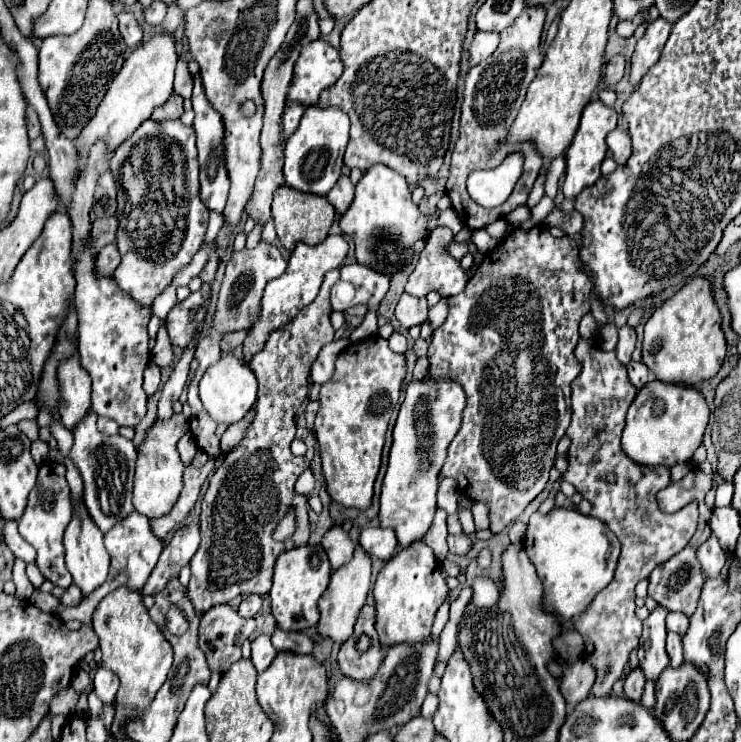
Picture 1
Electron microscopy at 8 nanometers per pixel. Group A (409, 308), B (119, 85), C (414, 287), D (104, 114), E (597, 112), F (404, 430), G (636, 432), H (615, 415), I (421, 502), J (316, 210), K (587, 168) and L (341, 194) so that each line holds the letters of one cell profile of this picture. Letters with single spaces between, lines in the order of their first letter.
A
B D
C
E K
F I
G
H
J
L

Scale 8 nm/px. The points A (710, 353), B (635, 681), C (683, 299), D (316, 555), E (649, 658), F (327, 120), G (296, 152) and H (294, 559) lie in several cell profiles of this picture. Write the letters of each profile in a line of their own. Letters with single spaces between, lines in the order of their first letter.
A C
B
D H
E
F G

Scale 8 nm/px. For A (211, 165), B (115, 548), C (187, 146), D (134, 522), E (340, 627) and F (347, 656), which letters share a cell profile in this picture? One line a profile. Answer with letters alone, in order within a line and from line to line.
A
B D
C
E
F

